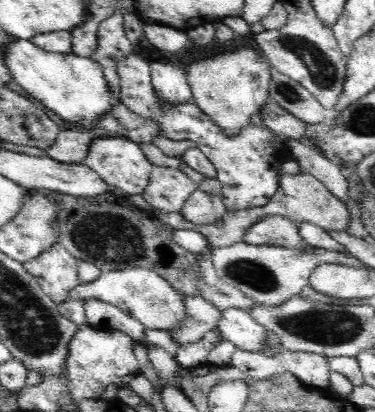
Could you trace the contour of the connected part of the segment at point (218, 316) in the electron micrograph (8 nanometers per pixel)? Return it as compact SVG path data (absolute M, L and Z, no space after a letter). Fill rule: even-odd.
M203 296L185 298L185 306L188 311L188 319L171 332L171 340L178 347L187 347L193 345L203 339L205 333L215 330L222 321L224 310L221 307L216 307L216 304L207 301Z

